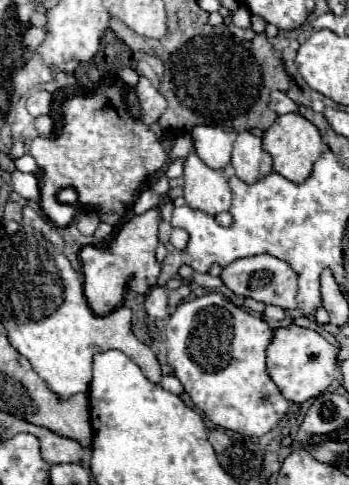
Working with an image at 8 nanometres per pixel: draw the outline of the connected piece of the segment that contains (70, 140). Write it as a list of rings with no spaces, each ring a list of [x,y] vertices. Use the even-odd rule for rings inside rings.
[[[140,77],[140,81],[134,87],[126,87],[122,81],[110,79],[102,85],[98,85],[96,91],[90,95],[76,95],[76,97],[70,97],[68,101],[64,101],[62,133],[52,139],[34,139],[32,147],[30,147],[30,155],[36,159],[38,167],[44,173],[44,177],[40,181],[40,207],[44,211],[44,215],[58,227],[66,227],[74,221],[74,215],[78,209],[92,207],[92,209],[96,209],[100,221],[104,221],[108,225],[118,225],[122,213],[134,201],[138,187],[146,181],[148,175],[160,171],[164,167],[164,163],[168,161],[166,149],[156,137],[156,133],[152,131],[152,125],[158,121],[158,117],[162,115],[164,109],[166,109],[166,99],[158,93],[158,89],[146,77]],[[128,93],[134,93],[140,101],[142,113],[138,117],[134,117],[128,109],[128,103],[126,103]],[[64,187],[76,189],[78,205],[58,203],[56,193]]]

